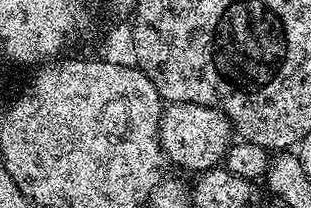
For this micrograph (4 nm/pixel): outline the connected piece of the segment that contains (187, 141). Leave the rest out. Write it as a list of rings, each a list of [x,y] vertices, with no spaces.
[[[170,102],[162,109],[157,135],[166,159],[192,172],[214,169],[235,141],[234,128],[225,115],[213,108],[186,102]]]

